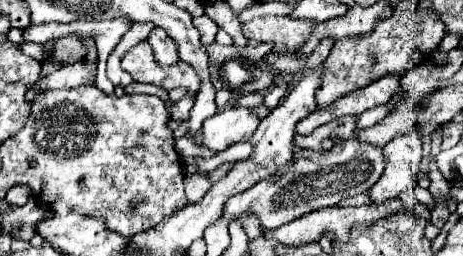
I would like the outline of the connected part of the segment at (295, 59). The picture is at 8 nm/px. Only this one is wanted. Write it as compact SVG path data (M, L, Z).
M323 39L317 45L317 51L313 51L313 55L297 55L297 51L289 53L289 55L269 53L265 57L265 61L269 63L269 67L275 73L297 73L303 69L317 69L317 67L321 67L321 63L329 55L331 47L333 47L333 39Z

